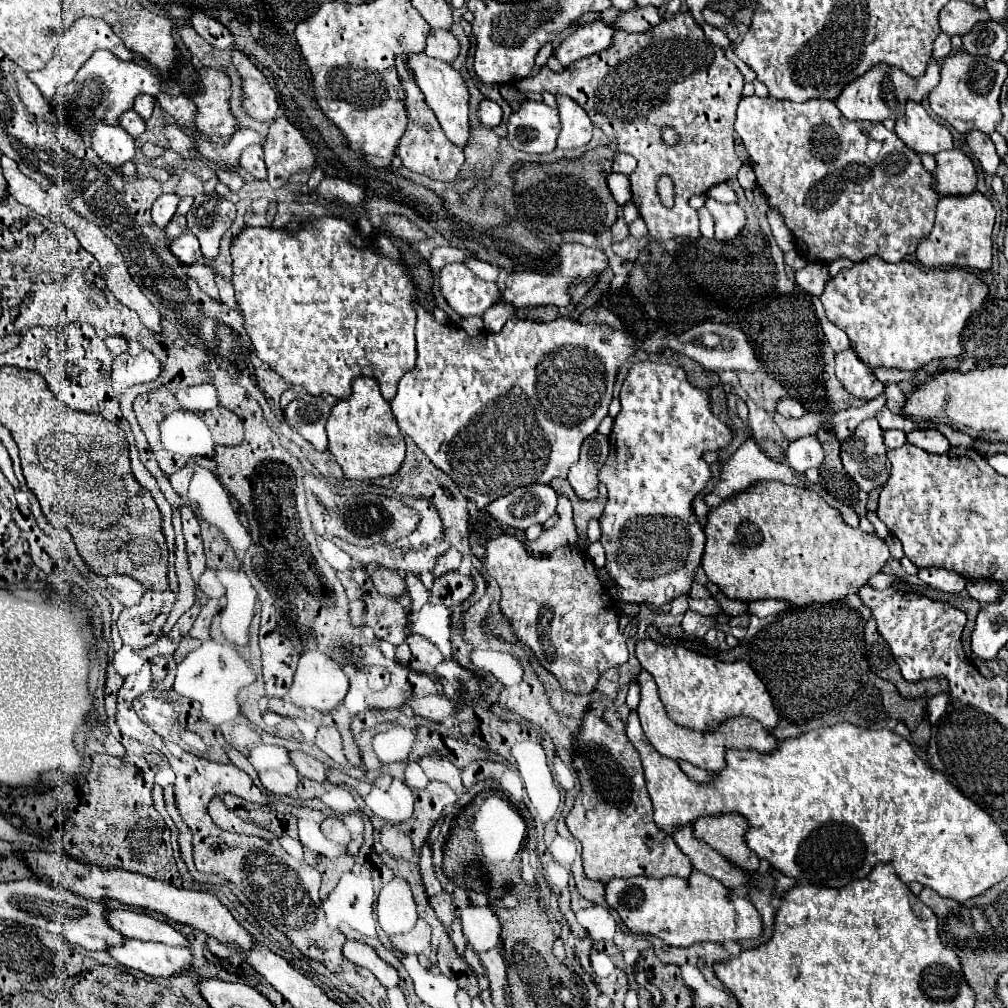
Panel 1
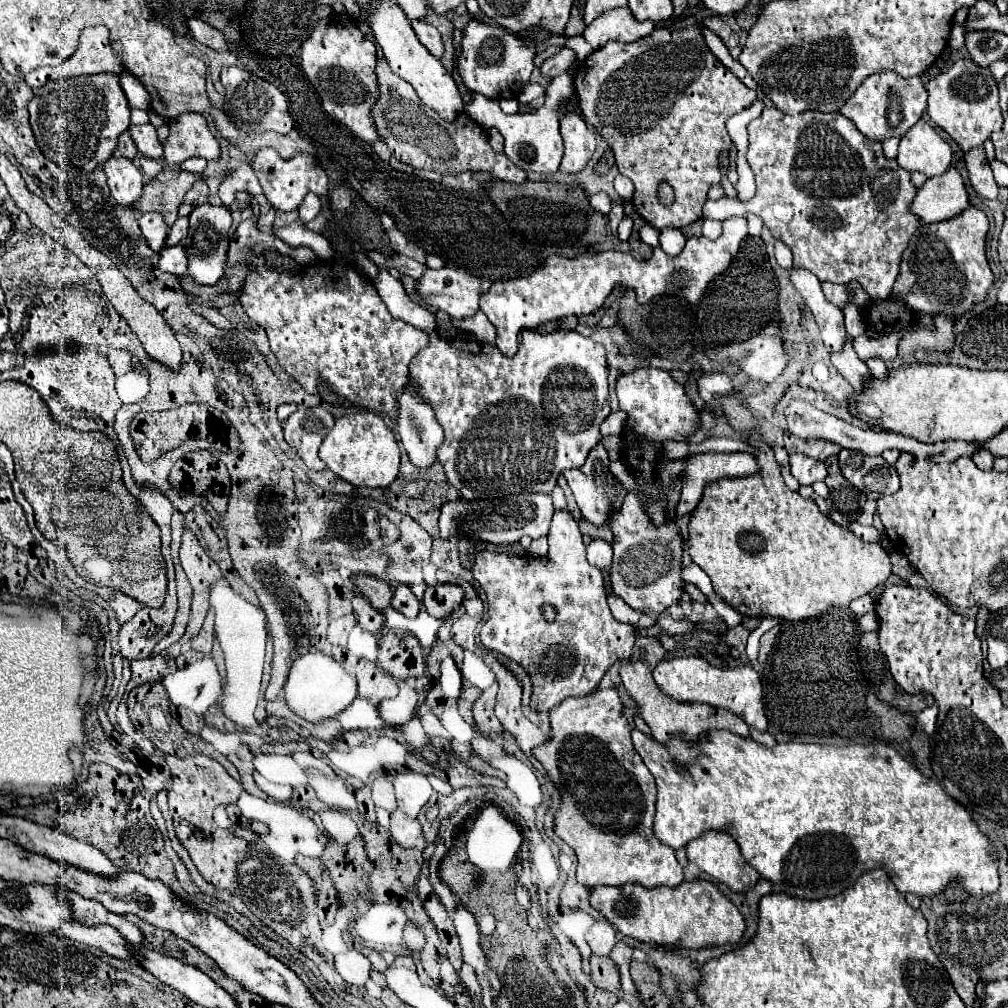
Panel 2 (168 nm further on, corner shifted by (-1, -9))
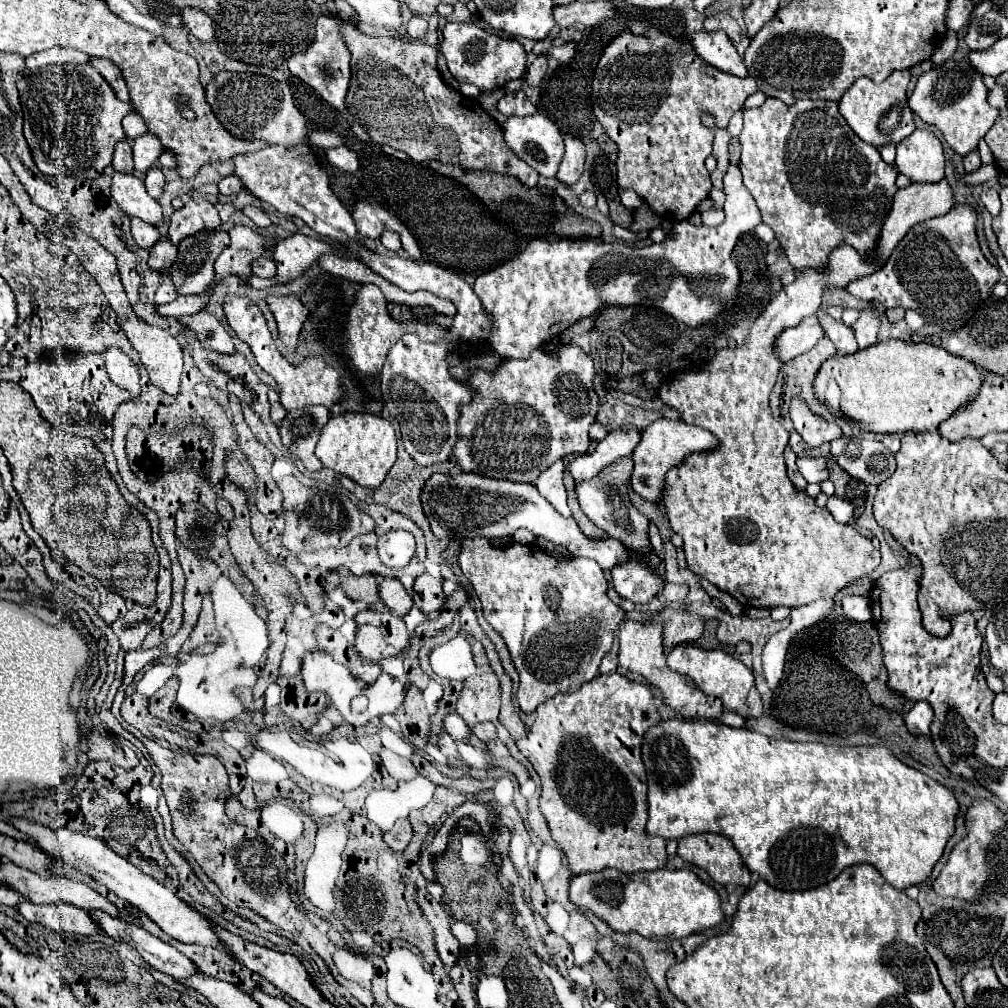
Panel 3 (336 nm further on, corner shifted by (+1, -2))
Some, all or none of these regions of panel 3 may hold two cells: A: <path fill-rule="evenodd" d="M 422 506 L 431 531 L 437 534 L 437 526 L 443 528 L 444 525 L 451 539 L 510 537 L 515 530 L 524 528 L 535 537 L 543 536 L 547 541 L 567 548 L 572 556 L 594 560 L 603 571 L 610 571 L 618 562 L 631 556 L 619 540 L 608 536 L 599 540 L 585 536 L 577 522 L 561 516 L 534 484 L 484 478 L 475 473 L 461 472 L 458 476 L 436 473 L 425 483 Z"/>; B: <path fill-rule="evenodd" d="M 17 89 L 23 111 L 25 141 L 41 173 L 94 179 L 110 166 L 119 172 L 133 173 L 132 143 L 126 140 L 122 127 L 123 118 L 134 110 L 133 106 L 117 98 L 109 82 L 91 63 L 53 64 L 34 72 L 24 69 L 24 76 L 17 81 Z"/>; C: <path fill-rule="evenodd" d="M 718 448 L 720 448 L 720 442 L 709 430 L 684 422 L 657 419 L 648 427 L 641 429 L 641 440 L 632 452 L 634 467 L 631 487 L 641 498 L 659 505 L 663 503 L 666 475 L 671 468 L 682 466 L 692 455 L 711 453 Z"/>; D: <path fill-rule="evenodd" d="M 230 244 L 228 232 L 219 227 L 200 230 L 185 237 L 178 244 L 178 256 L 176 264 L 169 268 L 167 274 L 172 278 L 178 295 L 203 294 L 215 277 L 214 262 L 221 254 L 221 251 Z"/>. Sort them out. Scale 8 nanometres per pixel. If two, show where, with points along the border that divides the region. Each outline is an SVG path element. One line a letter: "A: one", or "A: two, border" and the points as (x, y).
A: one
B: two, border (125, 139), (121, 139), (114, 146), (111, 165)
C: one
D: one

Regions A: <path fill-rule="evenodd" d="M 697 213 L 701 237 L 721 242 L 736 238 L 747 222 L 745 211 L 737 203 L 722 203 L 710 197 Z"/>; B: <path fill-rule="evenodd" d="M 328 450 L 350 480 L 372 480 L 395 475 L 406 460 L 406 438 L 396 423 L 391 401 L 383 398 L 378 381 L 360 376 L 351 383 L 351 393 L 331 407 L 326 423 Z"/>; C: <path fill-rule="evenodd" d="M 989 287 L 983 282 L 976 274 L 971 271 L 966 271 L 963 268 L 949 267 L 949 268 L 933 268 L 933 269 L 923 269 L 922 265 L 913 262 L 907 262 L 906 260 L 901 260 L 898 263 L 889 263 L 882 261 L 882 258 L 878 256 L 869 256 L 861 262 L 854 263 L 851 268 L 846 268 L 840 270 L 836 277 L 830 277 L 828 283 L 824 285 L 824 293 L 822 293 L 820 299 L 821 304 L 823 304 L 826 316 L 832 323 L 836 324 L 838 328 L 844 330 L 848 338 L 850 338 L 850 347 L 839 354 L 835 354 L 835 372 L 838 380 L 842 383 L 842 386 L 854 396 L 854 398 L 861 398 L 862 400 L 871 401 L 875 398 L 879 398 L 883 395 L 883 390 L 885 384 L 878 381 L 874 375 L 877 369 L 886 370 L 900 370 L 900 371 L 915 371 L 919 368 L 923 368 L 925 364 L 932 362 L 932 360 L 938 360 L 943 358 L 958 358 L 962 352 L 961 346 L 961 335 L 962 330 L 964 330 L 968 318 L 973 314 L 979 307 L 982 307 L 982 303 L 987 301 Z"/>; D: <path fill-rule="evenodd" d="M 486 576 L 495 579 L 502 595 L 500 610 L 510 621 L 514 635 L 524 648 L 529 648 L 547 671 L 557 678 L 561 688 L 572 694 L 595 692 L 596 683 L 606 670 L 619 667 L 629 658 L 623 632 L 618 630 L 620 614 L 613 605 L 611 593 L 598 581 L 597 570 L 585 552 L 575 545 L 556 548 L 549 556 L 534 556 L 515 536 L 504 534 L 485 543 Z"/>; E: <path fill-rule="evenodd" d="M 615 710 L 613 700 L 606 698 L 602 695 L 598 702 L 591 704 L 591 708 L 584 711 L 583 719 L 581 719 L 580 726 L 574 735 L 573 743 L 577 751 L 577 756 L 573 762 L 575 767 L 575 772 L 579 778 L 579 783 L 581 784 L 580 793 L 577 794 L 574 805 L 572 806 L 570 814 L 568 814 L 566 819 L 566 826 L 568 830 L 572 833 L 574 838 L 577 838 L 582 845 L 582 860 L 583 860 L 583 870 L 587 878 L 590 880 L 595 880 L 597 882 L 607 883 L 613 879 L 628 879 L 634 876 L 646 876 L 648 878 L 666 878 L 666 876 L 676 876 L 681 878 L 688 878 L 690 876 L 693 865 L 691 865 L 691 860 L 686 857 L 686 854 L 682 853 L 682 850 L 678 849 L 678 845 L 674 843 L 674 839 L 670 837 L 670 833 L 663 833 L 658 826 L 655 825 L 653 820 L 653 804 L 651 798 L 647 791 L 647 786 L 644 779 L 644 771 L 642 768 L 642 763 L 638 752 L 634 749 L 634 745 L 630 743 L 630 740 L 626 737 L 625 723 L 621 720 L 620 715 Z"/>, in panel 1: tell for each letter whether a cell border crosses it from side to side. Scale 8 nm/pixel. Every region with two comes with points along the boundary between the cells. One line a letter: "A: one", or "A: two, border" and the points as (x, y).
A: two, border (704, 207), (709, 211), (713, 219), (715, 238)
B: one
C: two, border (851, 346), (855, 355), (873, 376)
D: one
E: one

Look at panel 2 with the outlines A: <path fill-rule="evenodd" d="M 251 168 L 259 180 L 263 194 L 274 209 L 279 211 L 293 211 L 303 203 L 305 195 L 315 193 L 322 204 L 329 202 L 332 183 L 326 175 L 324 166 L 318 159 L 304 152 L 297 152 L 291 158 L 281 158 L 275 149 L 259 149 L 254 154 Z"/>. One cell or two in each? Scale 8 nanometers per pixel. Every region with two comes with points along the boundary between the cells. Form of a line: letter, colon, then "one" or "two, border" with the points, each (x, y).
A: one

